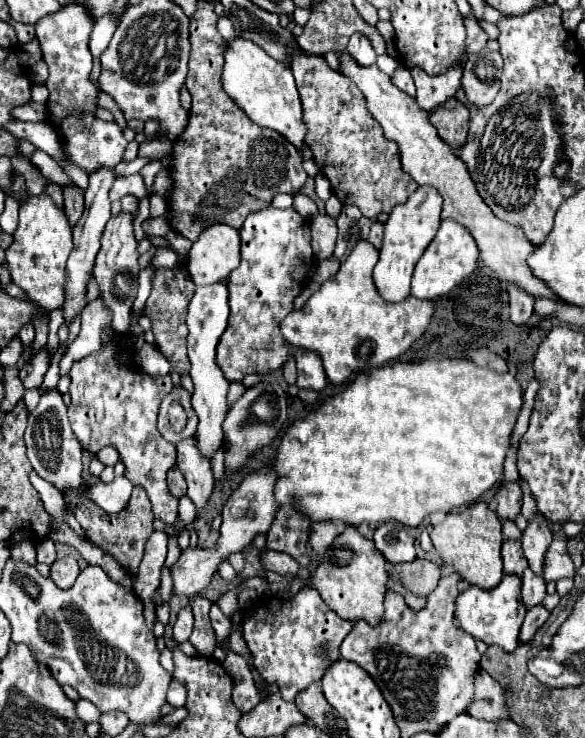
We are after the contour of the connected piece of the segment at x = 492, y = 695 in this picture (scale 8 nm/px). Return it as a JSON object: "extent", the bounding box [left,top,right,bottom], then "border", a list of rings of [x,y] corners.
{"extent":[469,671,509,721],"border":[[[479,671],[475,675],[475,701],[469,709],[471,709],[469,713],[479,719],[487,721],[509,719],[503,687],[495,679],[491,679],[485,671]]]}

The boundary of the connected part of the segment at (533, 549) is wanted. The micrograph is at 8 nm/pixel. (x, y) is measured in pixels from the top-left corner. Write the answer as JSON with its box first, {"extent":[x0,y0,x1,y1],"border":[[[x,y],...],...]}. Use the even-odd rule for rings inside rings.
{"extent":[523,517,553,577],"border":[[[539,517],[535,519],[533,523],[529,523],[529,527],[523,531],[523,551],[525,551],[525,557],[529,561],[529,569],[535,571],[537,575],[543,577],[543,557],[549,549],[553,541],[553,535],[547,527],[547,521],[545,517]]]}

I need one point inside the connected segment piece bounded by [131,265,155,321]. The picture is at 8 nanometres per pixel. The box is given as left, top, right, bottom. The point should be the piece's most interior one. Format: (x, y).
(145, 276)

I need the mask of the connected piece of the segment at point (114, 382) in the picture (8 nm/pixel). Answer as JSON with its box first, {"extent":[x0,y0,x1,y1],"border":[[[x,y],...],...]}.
{"extent":[69,335,177,525],"border":[[[113,335],[107,341],[101,341],[101,349],[75,361],[69,377],[69,421],[75,437],[85,451],[97,453],[101,447],[115,447],[119,453],[119,461],[125,465],[125,477],[147,491],[153,513],[167,525],[177,519],[177,503],[167,489],[167,471],[175,467],[177,451],[175,447],[161,437],[157,431],[157,411],[163,397],[173,389],[171,377],[153,377],[137,367],[133,359],[117,361],[117,355],[131,353],[133,345],[123,335]]]}

